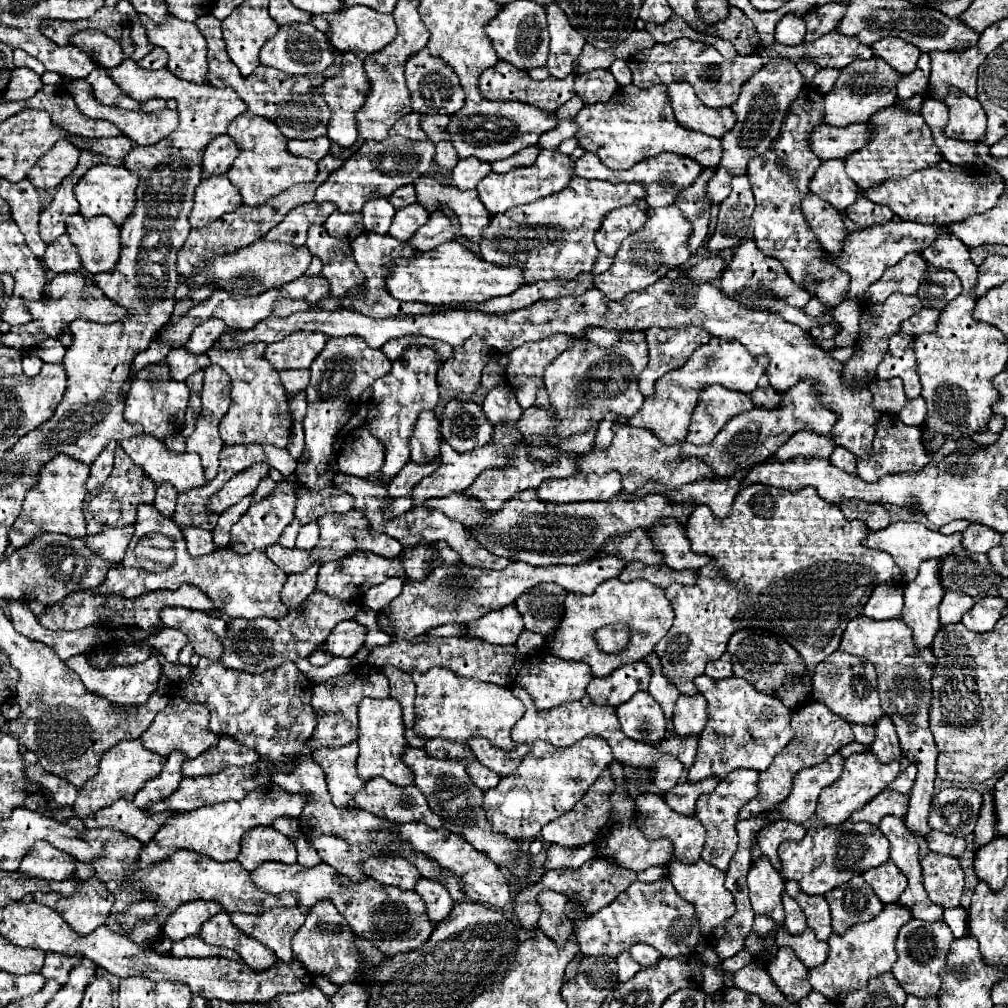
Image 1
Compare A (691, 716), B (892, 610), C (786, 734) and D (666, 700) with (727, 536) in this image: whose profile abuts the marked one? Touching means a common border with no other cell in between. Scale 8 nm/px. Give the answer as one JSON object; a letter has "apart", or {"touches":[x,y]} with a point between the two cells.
{"A":{"touches":[689,695]},"B":{"touches":[875,587]},"C":{"touches":[695,684]},"D":{"touches":[666,675]}}

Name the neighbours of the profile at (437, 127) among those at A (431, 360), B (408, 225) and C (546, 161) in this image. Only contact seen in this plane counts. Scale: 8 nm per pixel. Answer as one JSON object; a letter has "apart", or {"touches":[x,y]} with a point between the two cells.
{"A":"apart","B":"apart","C":"apart"}

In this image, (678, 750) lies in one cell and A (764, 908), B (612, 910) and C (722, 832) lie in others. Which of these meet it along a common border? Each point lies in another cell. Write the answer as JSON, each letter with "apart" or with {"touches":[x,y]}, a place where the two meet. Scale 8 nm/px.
{"A":"apart","B":"apart","C":"apart"}

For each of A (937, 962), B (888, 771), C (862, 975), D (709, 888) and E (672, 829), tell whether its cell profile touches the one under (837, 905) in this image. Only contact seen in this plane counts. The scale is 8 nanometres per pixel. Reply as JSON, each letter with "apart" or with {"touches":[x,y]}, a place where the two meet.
{"A":"apart","B":"apart","C":{"touches":[859,922]},"D":"apart","E":"apart"}

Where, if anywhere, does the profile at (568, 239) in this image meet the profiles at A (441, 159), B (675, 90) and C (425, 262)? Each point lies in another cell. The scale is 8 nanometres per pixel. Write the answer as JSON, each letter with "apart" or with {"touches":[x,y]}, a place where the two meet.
{"A":"apart","B":"apart","C":{"touches":[506,264]}}

